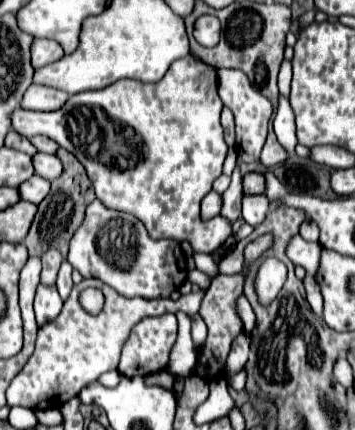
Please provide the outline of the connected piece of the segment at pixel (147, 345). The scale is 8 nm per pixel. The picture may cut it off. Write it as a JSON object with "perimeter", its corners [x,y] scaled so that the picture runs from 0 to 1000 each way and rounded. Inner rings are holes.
{"perimeter":[[[454,730],[437,740],[403,740],[397,749],[386,749],[358,786],[358,795],[346,800],[341,814],[341,837],[335,837],[335,870],[375,879],[375,874],[414,874],[431,865],[448,865],[470,851],[476,837],[476,819],[493,800],[499,786],[499,740],[493,730]]]}

